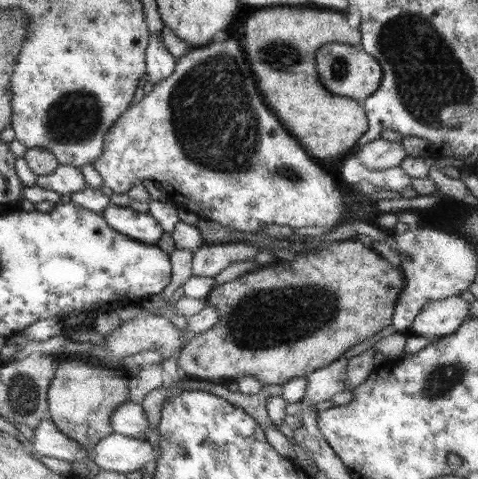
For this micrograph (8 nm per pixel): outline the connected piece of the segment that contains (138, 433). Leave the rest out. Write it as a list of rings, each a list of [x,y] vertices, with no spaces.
[[[127,401],[114,409],[111,415],[111,426],[117,434],[129,438],[146,438],[150,432],[149,420],[141,403]]]

